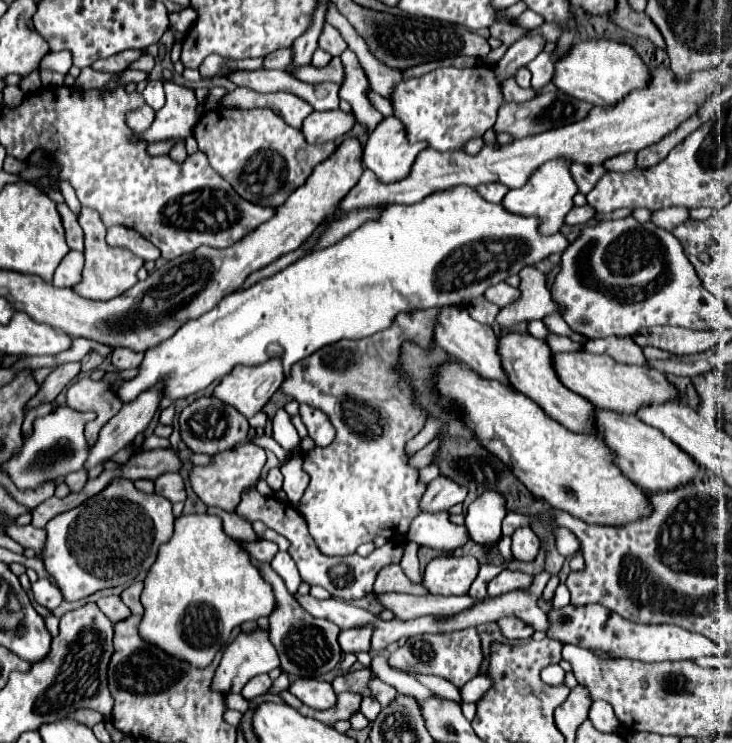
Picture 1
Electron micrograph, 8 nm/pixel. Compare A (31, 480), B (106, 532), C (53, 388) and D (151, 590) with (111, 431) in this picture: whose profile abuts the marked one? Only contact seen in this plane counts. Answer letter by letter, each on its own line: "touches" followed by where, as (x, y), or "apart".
A: touches (87, 457)
B: apart
C: apart
D: apart

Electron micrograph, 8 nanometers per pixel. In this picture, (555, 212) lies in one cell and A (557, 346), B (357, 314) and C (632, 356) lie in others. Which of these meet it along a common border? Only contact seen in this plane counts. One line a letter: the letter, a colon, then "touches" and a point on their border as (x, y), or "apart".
A: apart
B: touches (529, 215)
C: apart

